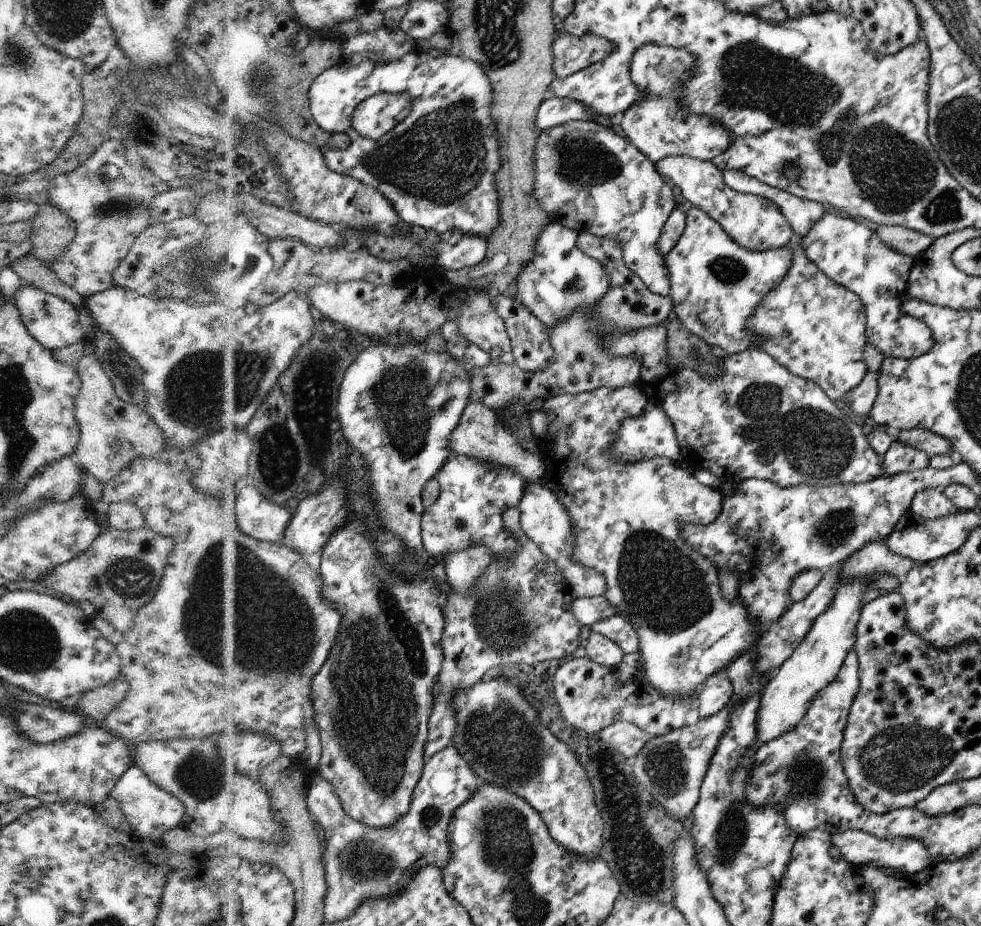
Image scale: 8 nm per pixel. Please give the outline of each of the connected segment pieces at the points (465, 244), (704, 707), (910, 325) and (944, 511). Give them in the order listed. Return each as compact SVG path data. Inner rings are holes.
M468 234L456 245L443 251L438 256L438 264L454 270L472 268L486 258L487 248L486 238Z
M726 669L709 676L696 697L700 701L700 719L716 715L731 702L734 696L734 685L728 680Z
M827 209L800 240L811 261L832 280L862 298L866 305L867 342L878 348L884 358L915 359L927 355L935 347L935 332L931 326L924 320L903 314L903 296L916 263L913 256L896 252L877 232L866 228L866 224L852 217L842 218L831 209Z
M926 488L917 492L912 498L910 508L913 514L930 520L956 514L958 511L956 504L938 488Z

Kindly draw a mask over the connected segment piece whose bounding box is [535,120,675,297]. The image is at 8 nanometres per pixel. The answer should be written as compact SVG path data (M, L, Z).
M570 120L566 124L544 128L535 146L535 160L535 198L552 214L552 220L577 233L618 240L623 245L626 264L643 279L644 284L658 296L670 297L671 272L660 254L659 240L667 220L675 211L672 190L654 170L654 163L624 136L624 132L598 121Z

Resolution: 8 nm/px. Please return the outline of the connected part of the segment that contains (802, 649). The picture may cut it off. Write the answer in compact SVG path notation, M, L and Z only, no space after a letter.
M886 540L864 544L862 550L850 554L848 560L838 565L840 572L844 572L844 582L840 584L835 602L824 614L816 618L807 638L800 643L794 654L780 665L763 691L758 714L760 745L779 739L786 732L792 732L798 727L815 702L816 696L838 678L843 663L858 642L858 624L863 608L862 594L867 591L870 578L880 572L892 572L892 576L898 576L899 580L903 581L916 565L912 559L898 556L888 548Z

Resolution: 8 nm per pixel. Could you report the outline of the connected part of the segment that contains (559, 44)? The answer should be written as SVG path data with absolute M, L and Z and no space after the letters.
M561 33L555 42L555 73L559 79L566 78L594 63L601 63L614 50L606 38L592 34L574 36Z

